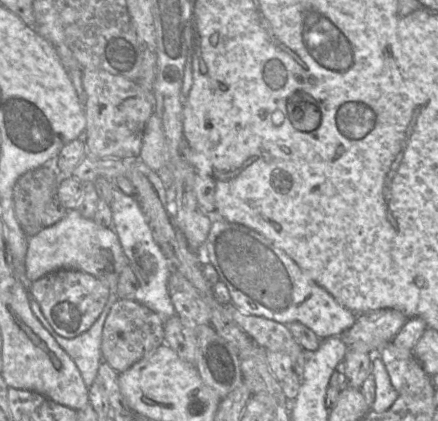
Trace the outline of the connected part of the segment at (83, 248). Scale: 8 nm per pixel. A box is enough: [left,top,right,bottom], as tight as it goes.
[24,210,129,292]

